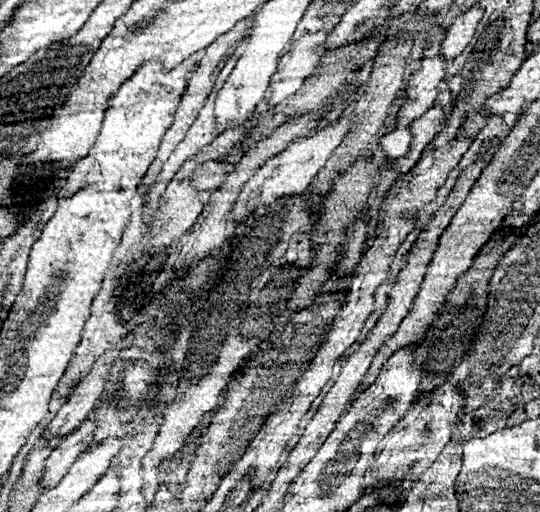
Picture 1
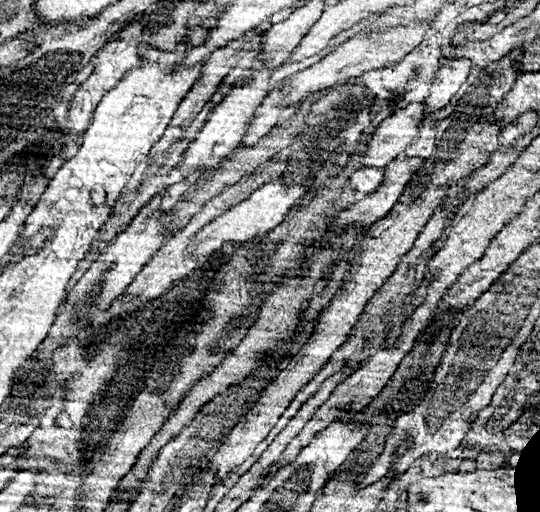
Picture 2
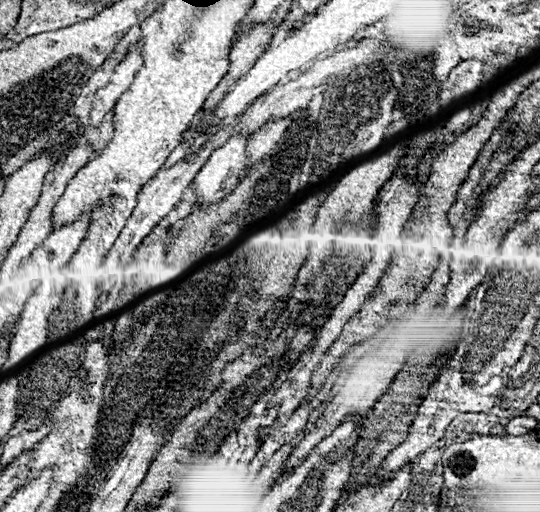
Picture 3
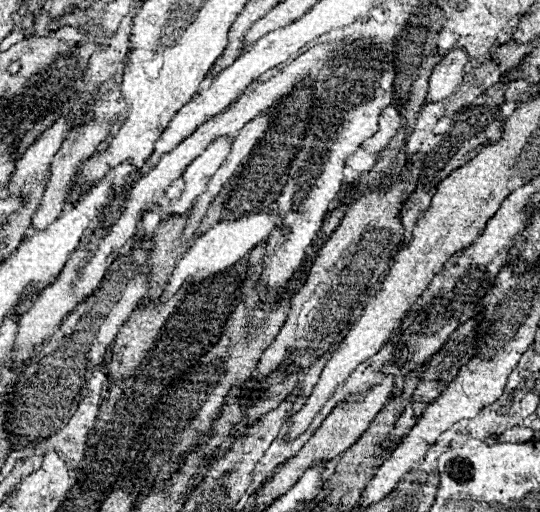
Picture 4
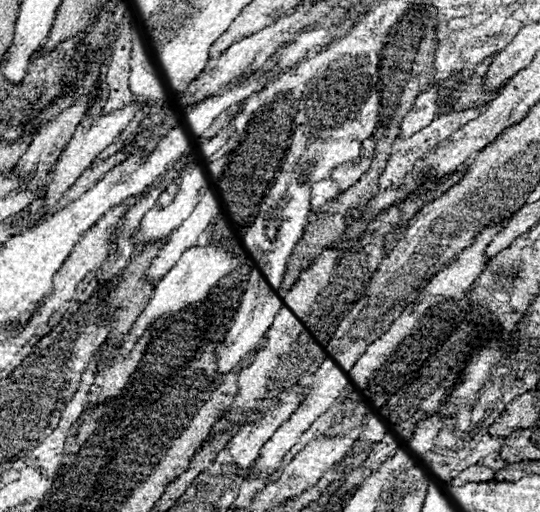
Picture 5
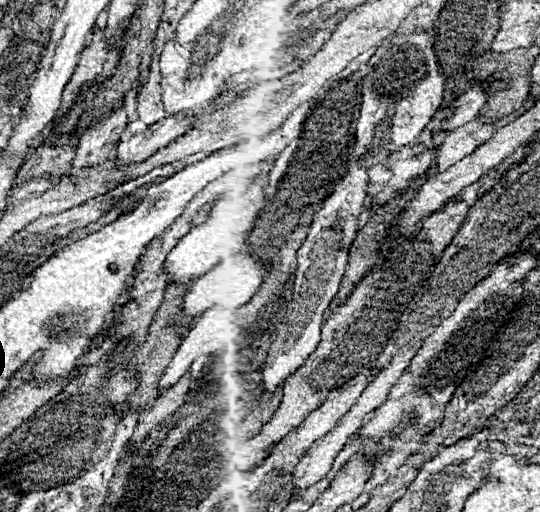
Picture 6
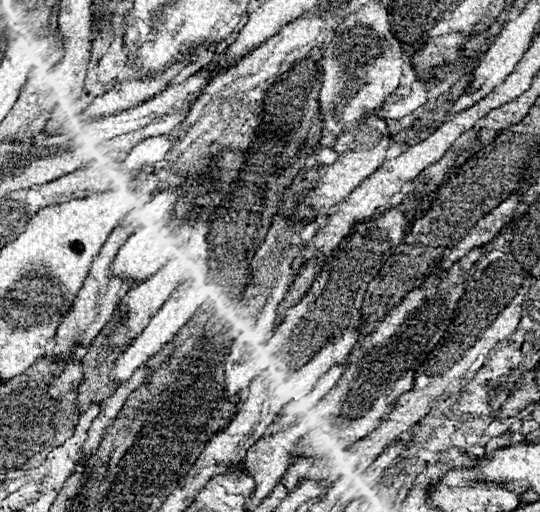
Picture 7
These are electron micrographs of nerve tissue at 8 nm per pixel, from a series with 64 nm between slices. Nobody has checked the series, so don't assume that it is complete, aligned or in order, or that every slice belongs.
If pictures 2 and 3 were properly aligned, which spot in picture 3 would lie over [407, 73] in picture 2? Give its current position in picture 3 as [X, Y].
[424, 67]

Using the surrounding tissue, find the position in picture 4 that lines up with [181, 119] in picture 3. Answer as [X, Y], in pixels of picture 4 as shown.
[177, 103]

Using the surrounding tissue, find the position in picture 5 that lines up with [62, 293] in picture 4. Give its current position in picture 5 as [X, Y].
[48, 301]

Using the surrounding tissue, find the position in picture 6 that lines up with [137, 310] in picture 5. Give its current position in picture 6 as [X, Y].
[189, 325]

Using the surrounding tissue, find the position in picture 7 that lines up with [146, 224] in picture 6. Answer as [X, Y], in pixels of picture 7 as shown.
[114, 200]

